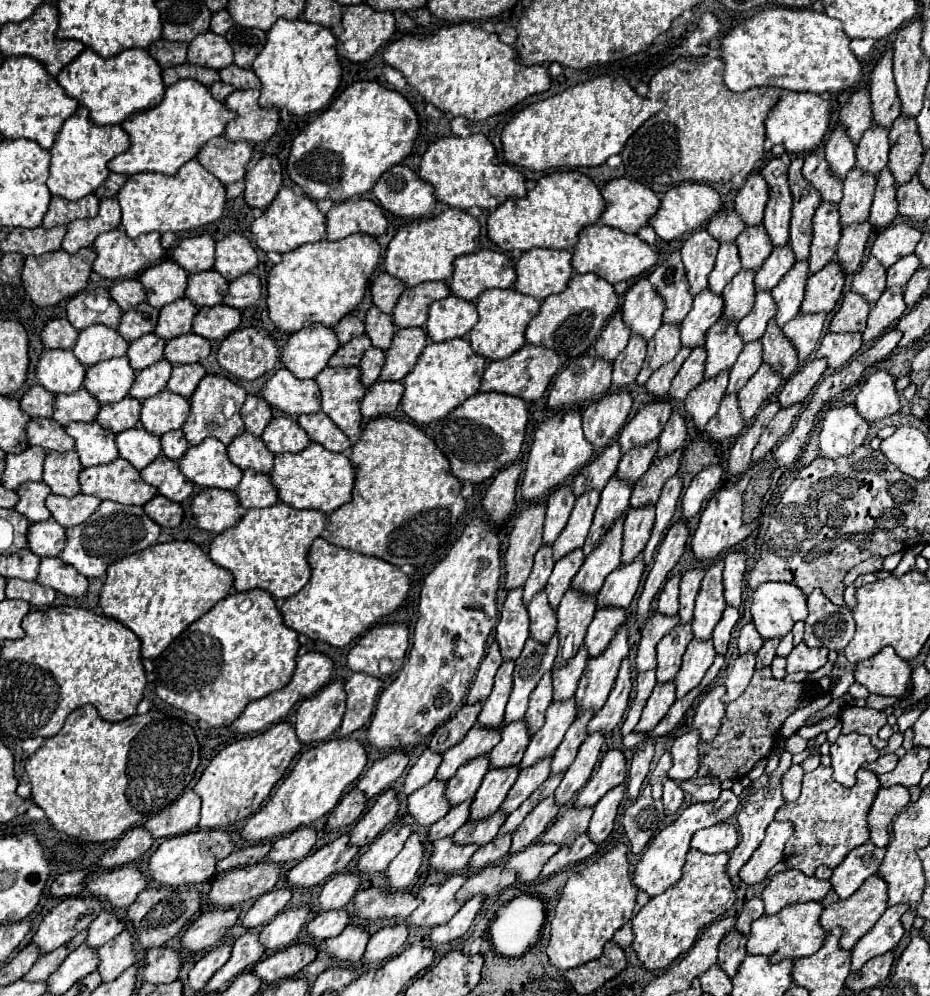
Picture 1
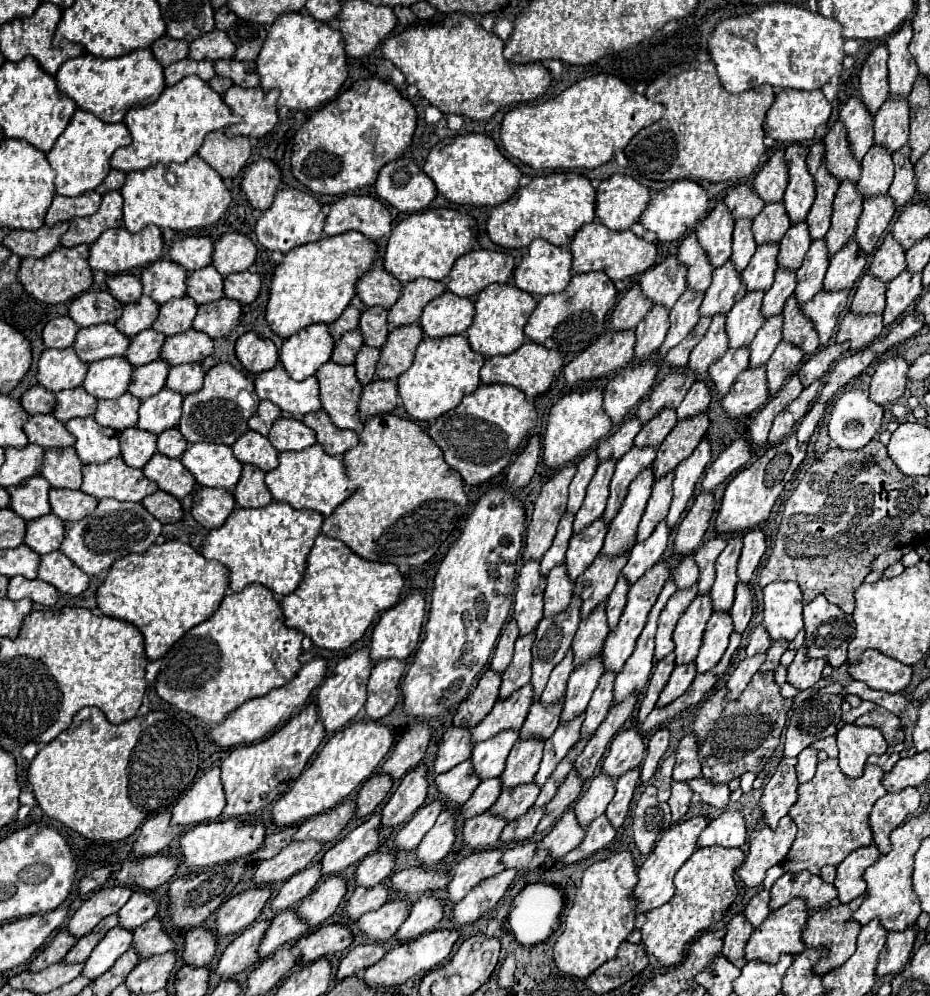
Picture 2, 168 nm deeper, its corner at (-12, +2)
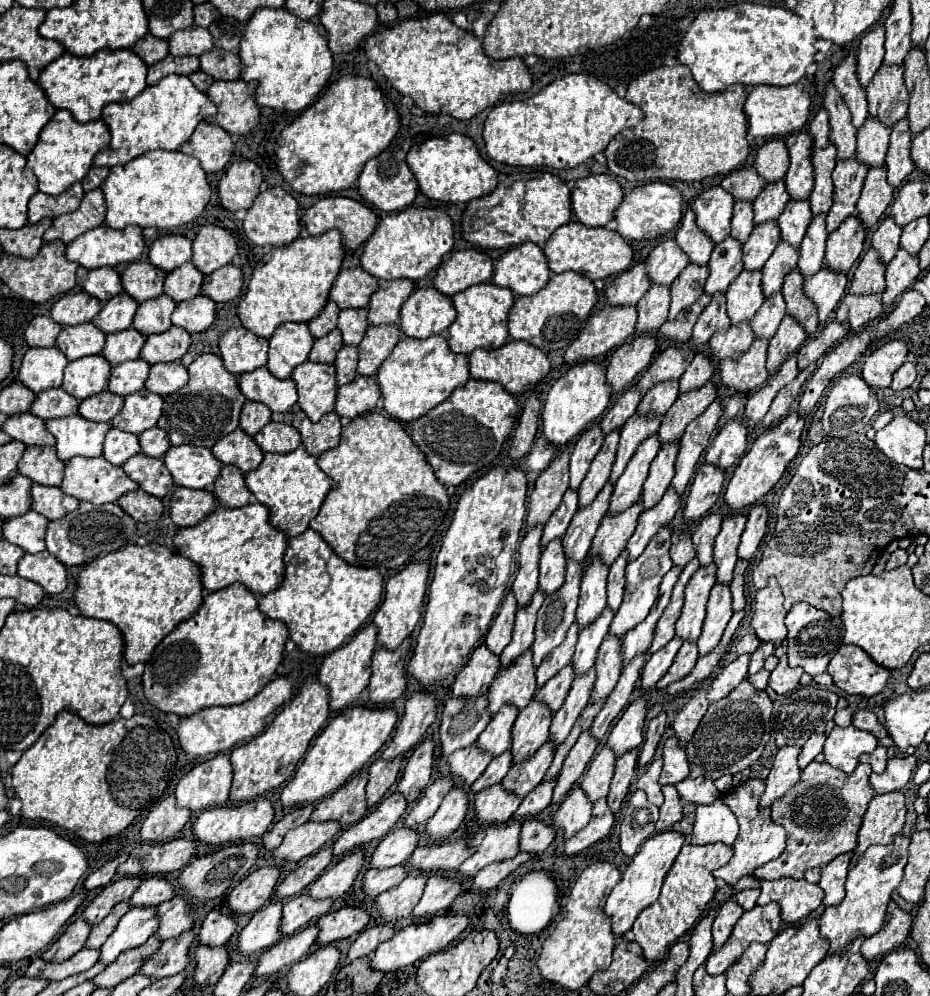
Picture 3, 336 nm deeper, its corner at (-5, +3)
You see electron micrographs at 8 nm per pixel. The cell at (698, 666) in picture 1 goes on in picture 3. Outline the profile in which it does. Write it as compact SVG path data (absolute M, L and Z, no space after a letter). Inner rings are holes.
M717 582L711 588L711 596L709 596L709 604L707 604L707 616L703 622L703 632L697 640L699 654L711 652L711 648L715 648L715 644L719 644L723 630L725 630L731 616L733 616L733 610L731 610L729 586Z

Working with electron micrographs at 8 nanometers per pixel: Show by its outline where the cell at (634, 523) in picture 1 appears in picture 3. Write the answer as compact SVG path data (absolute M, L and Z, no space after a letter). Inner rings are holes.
M669 442L663 444L659 454L655 456L655 460L651 462L649 468L649 476L645 480L643 486L643 508L651 508L651 504L659 502L659 496L663 496L663 492L667 490L667 486L671 484L671 478L675 474L675 458L677 458L677 450L679 450L679 442Z

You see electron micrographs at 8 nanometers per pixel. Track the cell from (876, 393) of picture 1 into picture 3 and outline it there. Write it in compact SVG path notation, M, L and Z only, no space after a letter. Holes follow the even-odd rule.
M889 340L875 352L871 352L863 364L861 376L871 384L871 388L887 388L891 384L893 372L905 362L907 356L905 340Z

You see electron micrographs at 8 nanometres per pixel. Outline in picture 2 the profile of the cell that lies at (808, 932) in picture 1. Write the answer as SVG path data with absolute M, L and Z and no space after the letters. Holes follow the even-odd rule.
M794 899L782 909L770 913L770 917L754 929L746 945L746 961L762 959L776 963L782 953L798 955L806 949L802 941L802 929L806 927L810 913L804 899Z

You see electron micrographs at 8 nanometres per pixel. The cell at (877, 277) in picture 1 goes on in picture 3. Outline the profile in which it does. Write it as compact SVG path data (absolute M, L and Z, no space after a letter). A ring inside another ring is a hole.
M887 216L873 234L873 248L881 254L881 260L885 264L891 262L891 258L899 250L899 238L901 238L901 226L897 226L891 216Z

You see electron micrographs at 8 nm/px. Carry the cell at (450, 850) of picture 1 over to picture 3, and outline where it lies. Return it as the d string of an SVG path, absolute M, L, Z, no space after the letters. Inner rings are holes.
M493 784L475 796L475 812L479 824L499 824L507 822L519 808L521 798L507 792L501 784Z

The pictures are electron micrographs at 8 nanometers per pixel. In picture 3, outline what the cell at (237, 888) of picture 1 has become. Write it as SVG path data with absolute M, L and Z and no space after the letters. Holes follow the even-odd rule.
M335 820L331 822L307 822L307 826L297 826L287 832L283 844L273 852L279 866L297 864L305 856L321 850L329 844L343 826Z

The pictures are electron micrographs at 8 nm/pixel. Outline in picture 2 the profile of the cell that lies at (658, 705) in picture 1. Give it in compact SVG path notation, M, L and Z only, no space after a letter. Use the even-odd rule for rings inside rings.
M690 663L690 665L680 665L672 671L664 691L660 693L660 699L658 699L658 707L666 707L668 703L676 701L678 697L682 697L686 693L686 689L690 687L690 683L694 681L696 677L696 665Z

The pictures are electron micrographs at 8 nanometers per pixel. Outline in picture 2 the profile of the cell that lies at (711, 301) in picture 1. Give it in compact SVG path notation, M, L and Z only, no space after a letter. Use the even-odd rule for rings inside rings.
M730 261L712 273L712 285L704 293L704 301L700 305L700 317L716 317L726 315L734 303L738 303L746 295L746 287L740 281L740 273L730 269Z

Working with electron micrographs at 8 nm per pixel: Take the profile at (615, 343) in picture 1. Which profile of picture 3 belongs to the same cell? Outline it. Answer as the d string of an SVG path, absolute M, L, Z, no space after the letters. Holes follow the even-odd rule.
M637 262L629 270L621 272L605 290L607 302L611 306L619 304L637 304L641 296L649 290L651 280L645 270L645 262Z

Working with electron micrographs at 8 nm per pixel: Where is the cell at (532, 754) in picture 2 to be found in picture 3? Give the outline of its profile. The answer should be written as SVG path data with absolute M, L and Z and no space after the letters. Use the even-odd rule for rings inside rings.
M533 698L517 716L513 726L513 762L531 758L537 748L549 738L551 726L551 712L547 710L541 700Z

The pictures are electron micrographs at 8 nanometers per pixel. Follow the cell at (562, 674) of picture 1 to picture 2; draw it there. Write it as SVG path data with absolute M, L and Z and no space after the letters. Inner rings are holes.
M600 605L586 621L580 623L578 633L576 633L574 641L572 641L574 667L580 667L584 663L588 663L590 659L598 657L606 635L608 635L606 613L604 613L604 605Z

